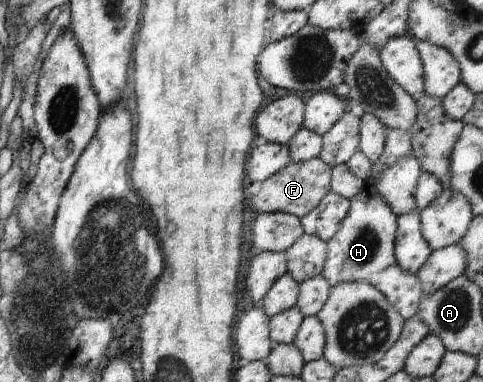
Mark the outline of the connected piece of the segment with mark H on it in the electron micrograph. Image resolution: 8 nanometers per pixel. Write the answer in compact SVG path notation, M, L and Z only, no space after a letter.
M363 180L364 188L360 194L350 201L350 210L342 220L342 226L334 238L327 242L326 262L322 276L330 286L342 282L366 281L378 288L390 304L396 308L398 314L406 321L417 316L419 302L422 297L422 286L416 275L404 272L396 262L394 242L397 230L397 216L386 200L378 194L374 182Z

